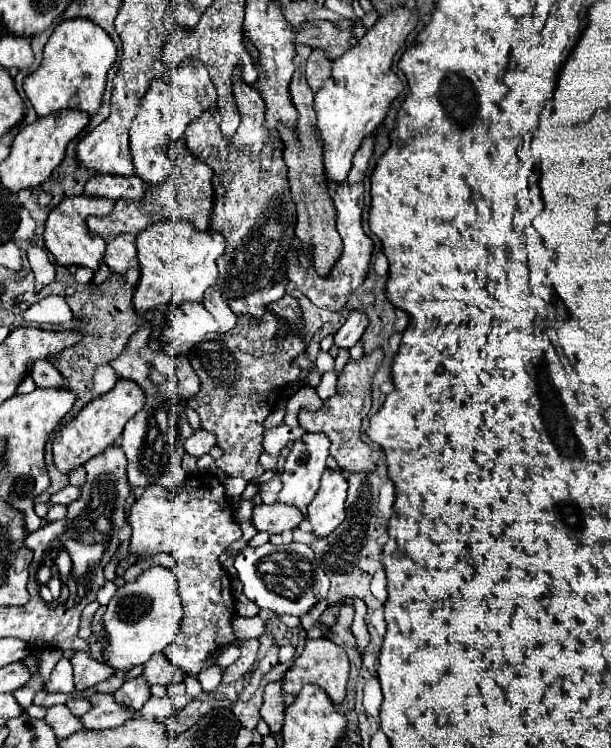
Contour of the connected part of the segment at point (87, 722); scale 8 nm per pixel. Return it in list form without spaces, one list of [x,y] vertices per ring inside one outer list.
[[[98,693],[98,695],[90,697],[90,705],[92,707],[80,717],[86,731],[112,729],[134,717],[134,713],[126,707],[120,707],[112,695]]]

